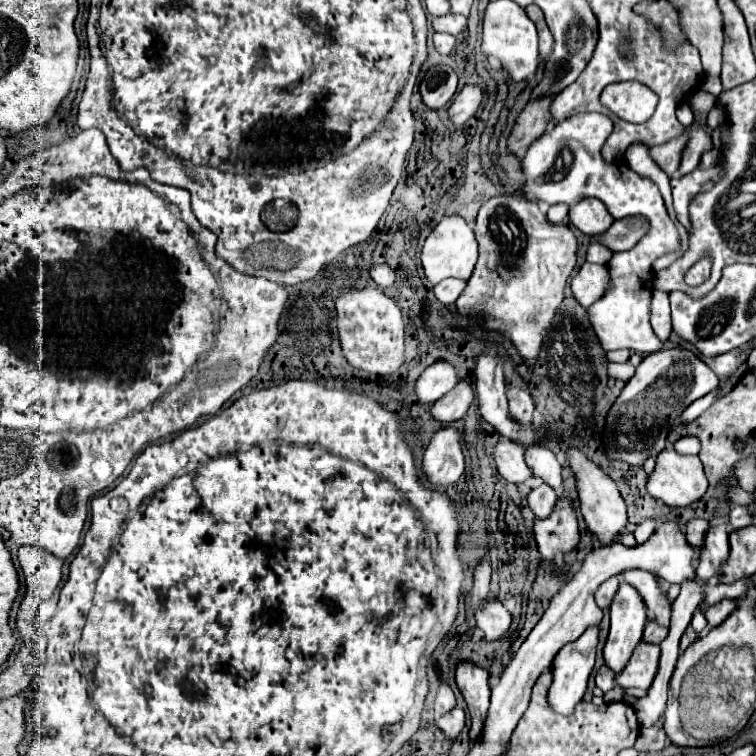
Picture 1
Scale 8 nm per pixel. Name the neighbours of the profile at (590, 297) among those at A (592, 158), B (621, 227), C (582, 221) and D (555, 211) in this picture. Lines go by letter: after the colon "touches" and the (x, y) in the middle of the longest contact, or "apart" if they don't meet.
A: touches (606, 291)
B: apart
C: apart
D: apart

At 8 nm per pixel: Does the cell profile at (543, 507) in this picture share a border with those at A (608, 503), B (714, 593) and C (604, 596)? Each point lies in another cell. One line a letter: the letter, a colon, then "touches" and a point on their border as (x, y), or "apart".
A: apart
B: apart
C: apart

